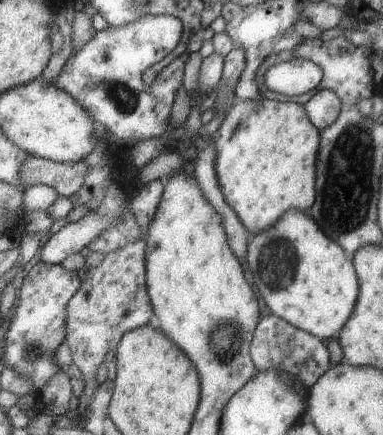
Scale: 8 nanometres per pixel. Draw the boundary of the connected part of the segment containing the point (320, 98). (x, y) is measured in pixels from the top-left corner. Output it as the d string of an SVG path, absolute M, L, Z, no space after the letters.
M317 91L304 105L311 123L317 130L329 128L339 118L342 109L341 99L333 91Z

